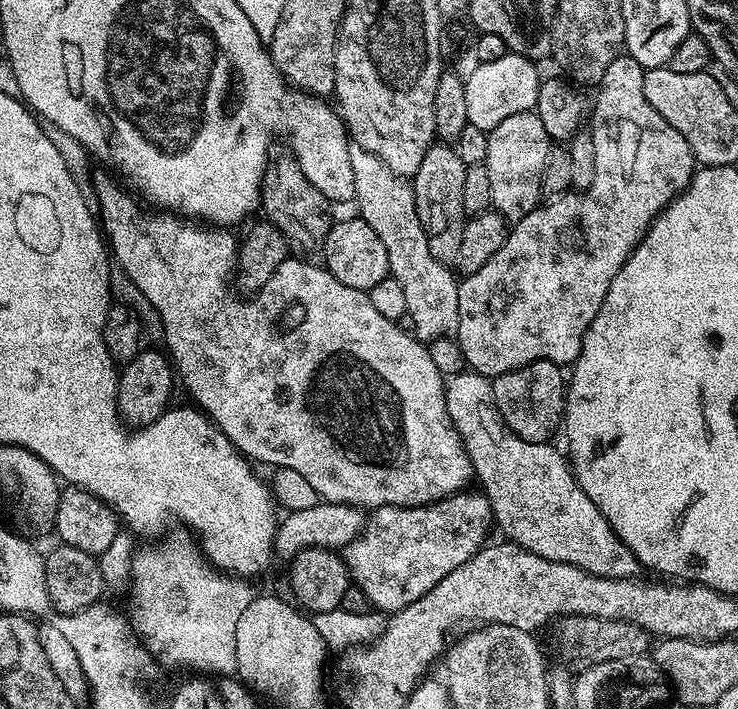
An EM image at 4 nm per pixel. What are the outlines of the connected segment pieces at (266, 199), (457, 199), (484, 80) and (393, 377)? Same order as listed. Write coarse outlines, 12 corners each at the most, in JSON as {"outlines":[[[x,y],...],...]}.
{"outlines":[[[295,156],[264,169],[263,219],[293,253],[319,253],[333,205]],[[433,142],[410,177],[430,254],[455,265],[468,165]],[[507,52],[464,80],[468,123],[489,133],[535,109],[537,61]],[[93,175],[195,407],[321,501],[465,491],[446,380],[319,263]]]}

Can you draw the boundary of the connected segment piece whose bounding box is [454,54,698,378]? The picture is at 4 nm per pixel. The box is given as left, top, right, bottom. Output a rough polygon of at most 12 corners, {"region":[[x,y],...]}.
{"region":[[610,62],[594,182],[511,225],[459,281],[454,333],[495,378],[580,357],[652,219],[698,167]]}

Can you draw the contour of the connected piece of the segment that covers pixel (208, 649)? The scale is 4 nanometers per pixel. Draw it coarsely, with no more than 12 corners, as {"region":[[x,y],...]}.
{"region":[[187,531],[133,558],[127,615],[161,669],[236,671],[251,583]]}

